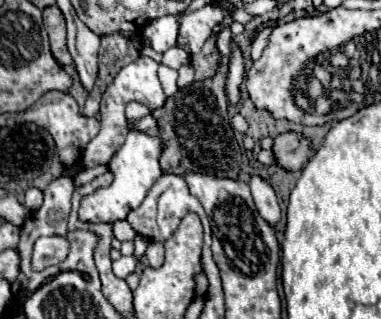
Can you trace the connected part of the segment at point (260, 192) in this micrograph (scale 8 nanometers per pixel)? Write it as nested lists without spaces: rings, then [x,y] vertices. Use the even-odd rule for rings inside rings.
[[[252,176],[250,190],[252,190],[252,198],[254,198],[258,214],[270,226],[276,226],[278,220],[280,220],[280,206],[278,206],[278,200],[276,200],[276,194],[274,194],[272,186],[268,182],[264,182],[262,178],[258,178],[258,176]]]

